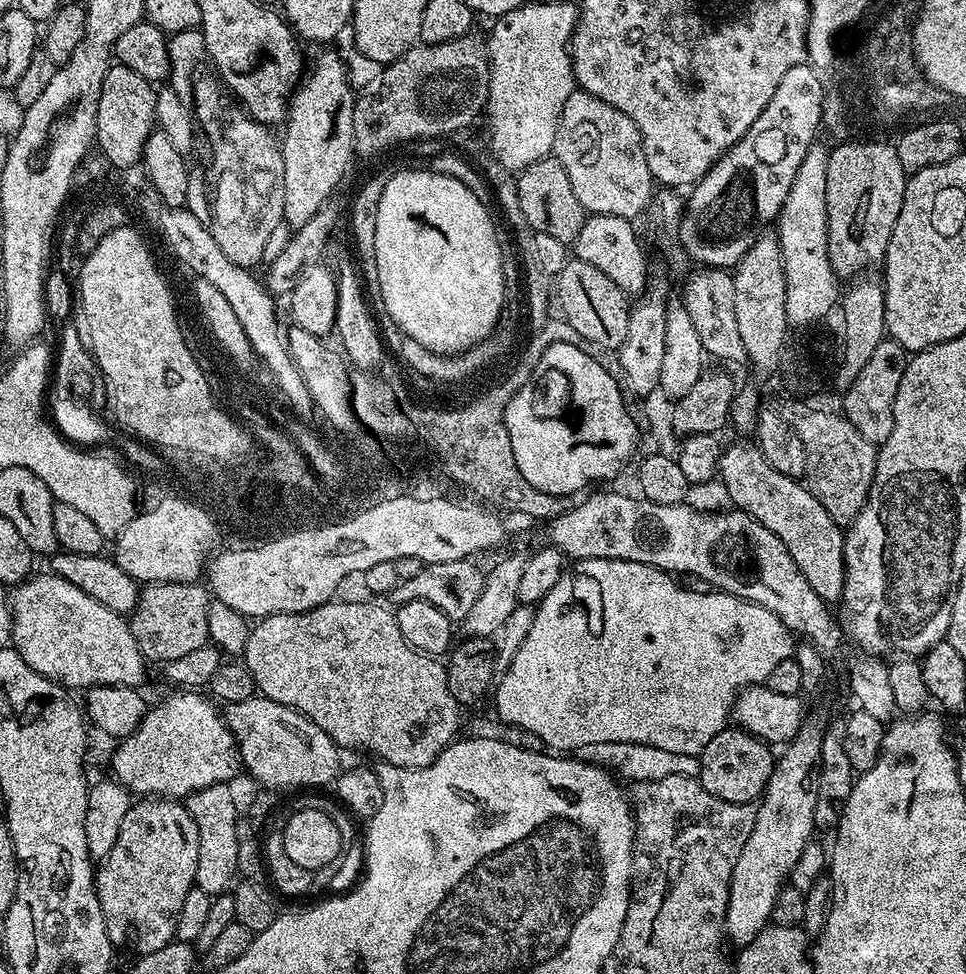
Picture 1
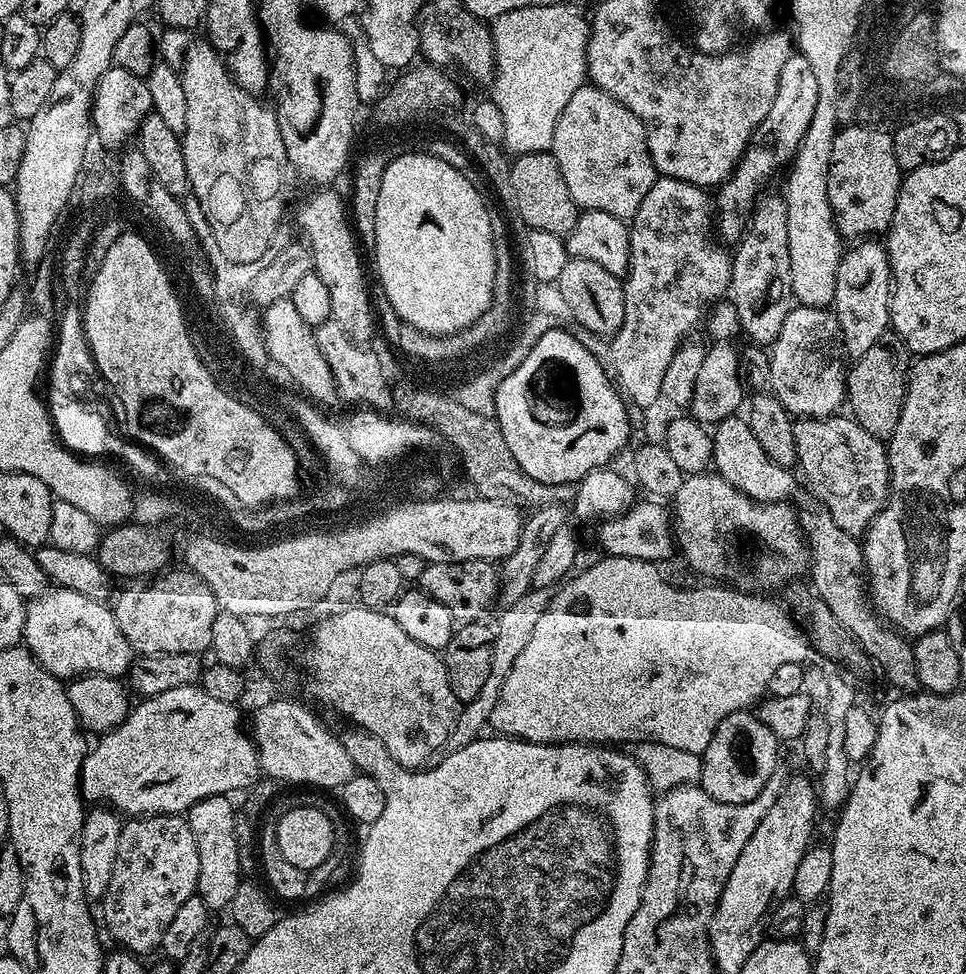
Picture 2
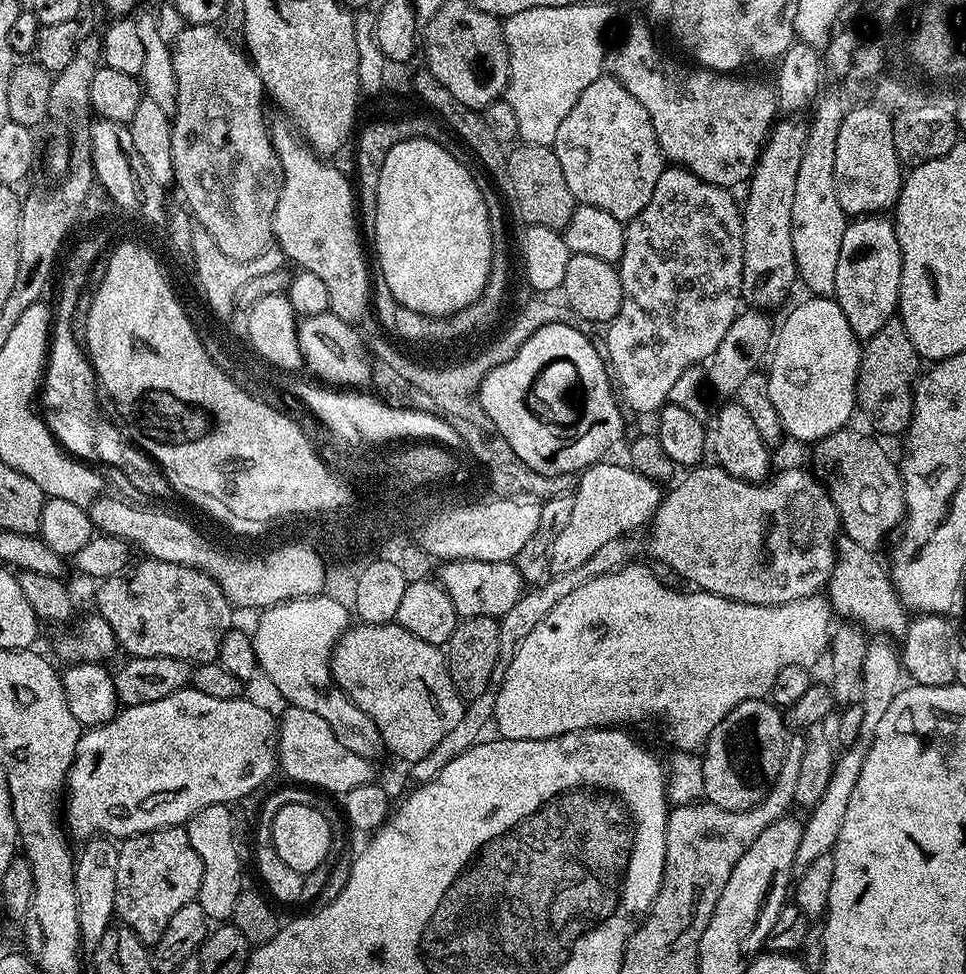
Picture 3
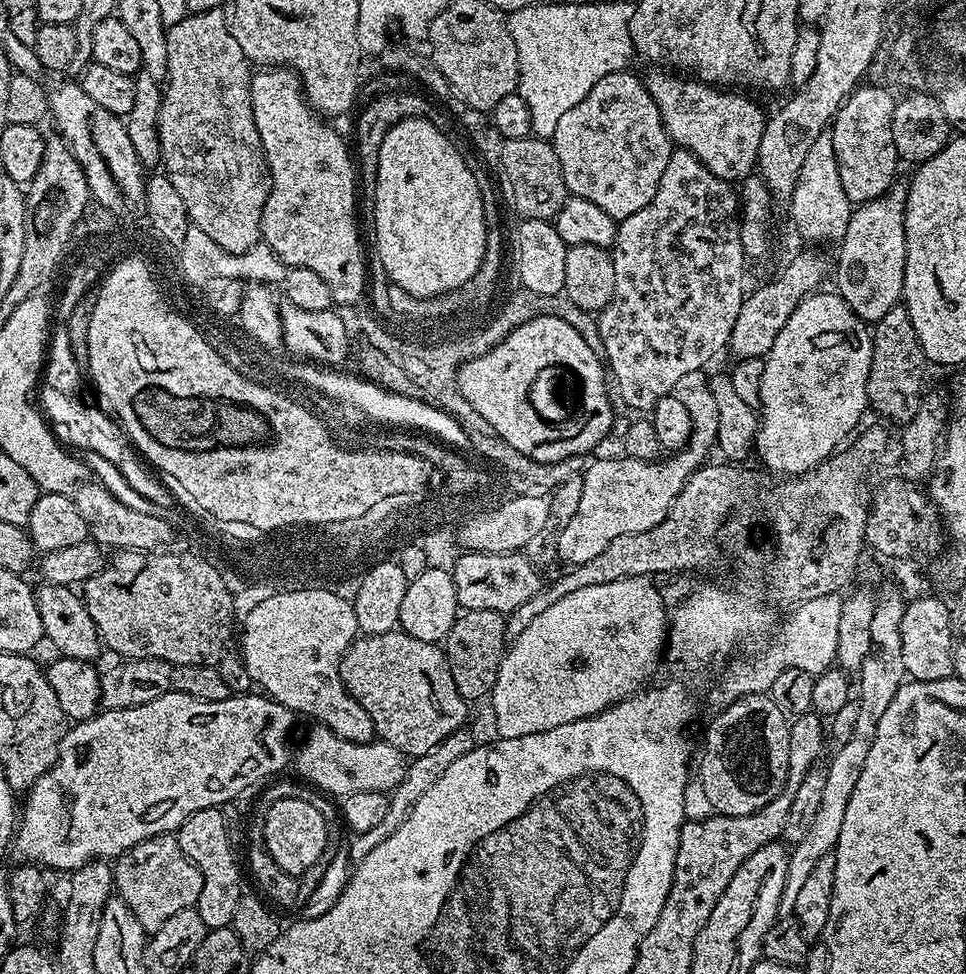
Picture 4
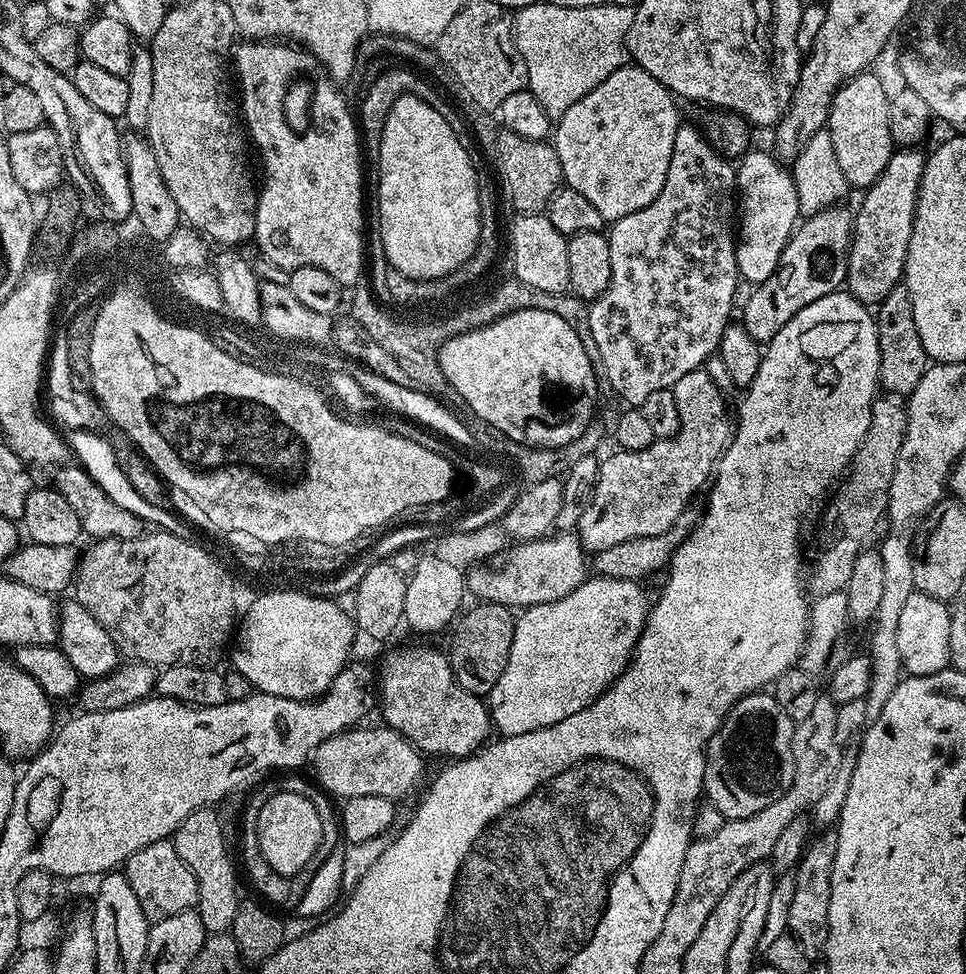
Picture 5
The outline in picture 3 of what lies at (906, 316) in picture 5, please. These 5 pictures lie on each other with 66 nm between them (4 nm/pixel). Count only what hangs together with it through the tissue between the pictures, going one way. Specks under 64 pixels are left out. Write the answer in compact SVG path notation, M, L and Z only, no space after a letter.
M892 317L861 351L859 377L856 379L857 407L868 414L875 428L888 436L903 433L912 417L912 394L922 361L899 317Z

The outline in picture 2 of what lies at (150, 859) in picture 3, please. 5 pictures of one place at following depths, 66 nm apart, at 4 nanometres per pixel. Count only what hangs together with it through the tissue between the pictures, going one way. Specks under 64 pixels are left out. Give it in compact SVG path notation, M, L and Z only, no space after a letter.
M183 815L174 816L137 816L123 821L124 829L122 838L118 838L118 858L114 862L114 874L110 874L110 884L106 886L106 894L102 901L104 907L104 924L108 927L108 932L117 940L121 949L127 950L133 954L145 954L144 952L157 951L162 942L162 934L166 934L166 926L170 926L170 921L174 919L174 914L182 907L182 902L186 898L196 895L198 886L198 846L194 842L194 834L190 830L187 819Z

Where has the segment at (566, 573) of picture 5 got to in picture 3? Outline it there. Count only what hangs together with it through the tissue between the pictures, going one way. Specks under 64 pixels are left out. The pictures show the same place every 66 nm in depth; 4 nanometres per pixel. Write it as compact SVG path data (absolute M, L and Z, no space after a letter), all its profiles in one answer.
M449 560L438 568L438 583L450 594L450 602L454 602L457 617L465 616L504 616L514 602L518 602L521 592L525 591L524 573L515 563L482 562L481 560Z

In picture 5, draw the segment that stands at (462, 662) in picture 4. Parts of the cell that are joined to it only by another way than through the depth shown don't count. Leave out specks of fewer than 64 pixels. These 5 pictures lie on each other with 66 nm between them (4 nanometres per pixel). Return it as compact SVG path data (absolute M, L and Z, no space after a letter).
M480 602L475 606L477 608L469 607L455 621L451 629L452 641L449 642L448 648L446 647L446 655L452 673L456 675L456 681L467 692L484 698L494 690L498 678L502 678L502 670L506 670L506 662L510 658L510 642L514 642L516 616L513 609L501 604Z

